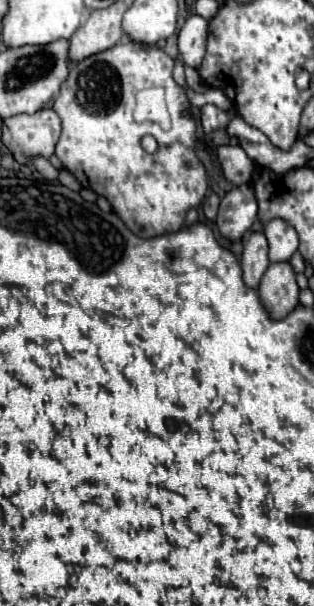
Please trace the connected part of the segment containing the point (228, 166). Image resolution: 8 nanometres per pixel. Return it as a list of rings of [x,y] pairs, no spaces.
[[[223,145],[217,149],[219,163],[223,167],[223,175],[235,183],[249,183],[251,175],[255,171],[255,163],[247,157],[245,149],[241,145]]]

